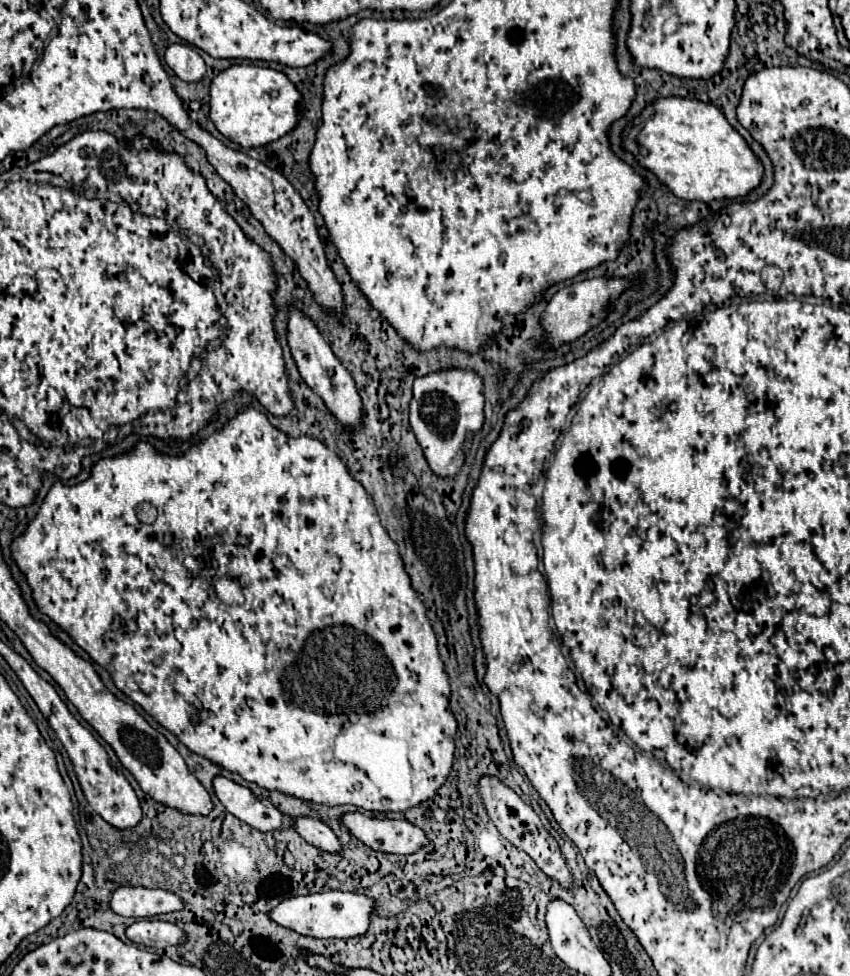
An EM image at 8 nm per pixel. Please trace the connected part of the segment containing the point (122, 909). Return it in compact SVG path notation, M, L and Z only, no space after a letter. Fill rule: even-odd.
M119 886L111 894L109 906L119 916L151 918L157 914L181 910L183 902L179 896L167 890L143 888L143 886Z

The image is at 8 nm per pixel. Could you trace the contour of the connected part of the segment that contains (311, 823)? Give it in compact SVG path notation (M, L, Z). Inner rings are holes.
M299 816L299 818L293 818L293 826L299 832L299 836L305 838L309 844L313 844L321 850L333 852L333 854L341 852L341 844L339 844L335 832L325 822L321 822L319 818Z

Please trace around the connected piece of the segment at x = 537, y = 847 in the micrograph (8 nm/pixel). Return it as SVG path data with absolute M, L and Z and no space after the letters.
M482 776L478 783L479 793L484 802L486 811L491 818L491 822L497 826L499 834L505 836L513 846L525 850L535 862L537 866L551 876L553 880L557 880L565 890L571 888L573 878L571 872L559 852L559 844L555 842L555 838L545 830L545 826L541 824L539 816L535 814L535 810L523 802L521 796L517 796L509 786L505 786L497 776Z

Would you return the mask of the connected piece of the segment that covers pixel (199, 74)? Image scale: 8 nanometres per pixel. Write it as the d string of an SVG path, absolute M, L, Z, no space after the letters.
M171 44L165 52L165 62L185 82L199 82L207 70L199 52L185 44Z

